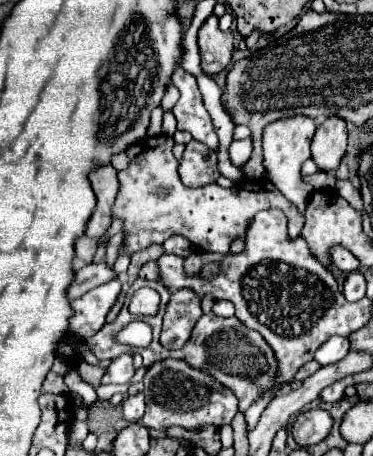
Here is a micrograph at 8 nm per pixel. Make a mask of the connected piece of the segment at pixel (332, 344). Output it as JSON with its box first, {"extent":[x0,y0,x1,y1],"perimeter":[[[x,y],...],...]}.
{"extent":[315,336,349,366],"perimeter":[[[335,336],[335,338],[329,338],[317,352],[315,352],[315,360],[321,364],[321,366],[327,366],[327,364],[333,364],[333,362],[339,362],[341,358],[345,358],[349,354],[349,340],[343,338],[343,336]]]}

